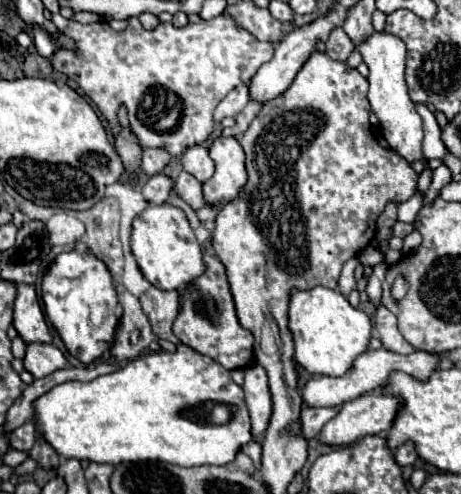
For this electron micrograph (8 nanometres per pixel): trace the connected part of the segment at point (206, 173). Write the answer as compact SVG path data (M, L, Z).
M204 145L188 147L180 155L180 163L182 163L182 169L188 171L190 175L194 175L200 183L208 181L214 175L214 161L210 159L208 149Z

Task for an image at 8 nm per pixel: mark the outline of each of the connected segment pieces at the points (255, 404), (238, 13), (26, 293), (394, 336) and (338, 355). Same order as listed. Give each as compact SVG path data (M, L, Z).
M260 365L246 367L242 389L246 393L246 405L252 419L252 435L256 441L260 441L262 433L268 427L268 419L272 415L272 401L270 401L268 377L264 367Z
M240 1L236 5L228 5L224 9L224 15L232 17L234 23L238 27L242 27L244 31L252 33L258 41L282 41L292 29L296 29L296 25L292 21L278 21L270 15L268 9L260 9L256 7L252 1Z
M16 283L16 303L14 303L14 327L24 343L52 343L50 329L44 321L36 291L32 285Z
M378 305L378 309L376 309L374 327L376 327L376 337L382 341L382 345L388 351L402 353L402 355L414 351L414 347L410 343L406 343L404 337L400 335L398 325L396 325L396 317L384 305Z
M314 287L310 291L294 291L288 307L290 331L294 339L294 359L312 375L340 377L350 369L354 359L368 349L372 339L372 321L370 317L352 307L344 295L326 289Z

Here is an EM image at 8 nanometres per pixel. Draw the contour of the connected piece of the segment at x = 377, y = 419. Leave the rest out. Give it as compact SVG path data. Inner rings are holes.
M380 391L364 393L352 401L346 401L340 407L338 415L324 425L318 439L326 445L352 445L366 435L378 435L380 431L388 431L392 427L392 423L396 421L400 409L402 409L402 399L396 395L386 395Z

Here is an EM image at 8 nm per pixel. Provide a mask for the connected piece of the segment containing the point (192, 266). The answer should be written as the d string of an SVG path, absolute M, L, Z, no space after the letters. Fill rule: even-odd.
M168 203L150 205L134 219L130 245L142 275L158 289L164 291L180 289L182 285L192 283L206 271L206 263L202 259L202 247L198 245L184 211Z

